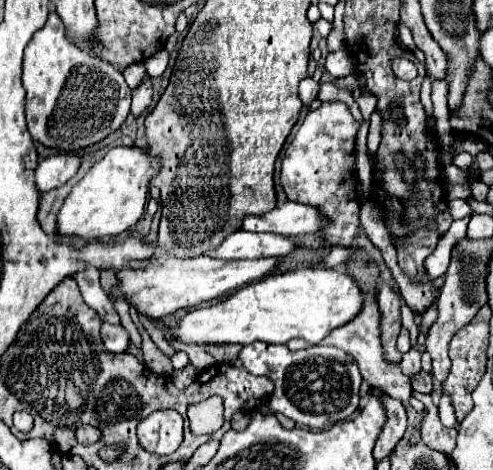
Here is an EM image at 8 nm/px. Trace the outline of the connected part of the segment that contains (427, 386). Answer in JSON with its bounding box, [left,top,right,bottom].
[411,370,433,394]

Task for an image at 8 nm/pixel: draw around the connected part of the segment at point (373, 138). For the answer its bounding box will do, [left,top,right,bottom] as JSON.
[367,113,382,155]

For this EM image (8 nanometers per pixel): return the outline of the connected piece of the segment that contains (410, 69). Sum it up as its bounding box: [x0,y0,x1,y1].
[390,57,417,79]

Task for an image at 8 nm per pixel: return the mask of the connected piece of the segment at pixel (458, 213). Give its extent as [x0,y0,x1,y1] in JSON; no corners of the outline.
[448,199,472,219]

